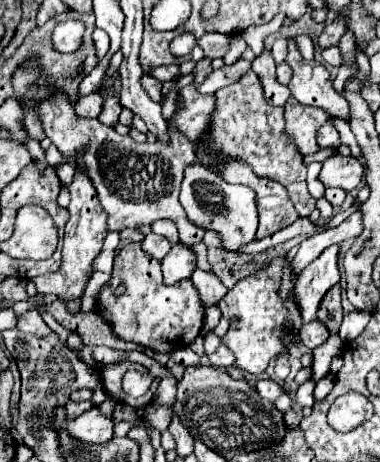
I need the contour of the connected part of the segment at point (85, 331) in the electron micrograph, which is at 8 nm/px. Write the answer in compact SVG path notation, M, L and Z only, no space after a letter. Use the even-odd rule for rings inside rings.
M55 300L53 304L49 304L47 310L55 316L55 320L63 328L67 328L71 332L77 332L81 336L81 342L85 346L107 346L107 348L121 350L121 352L141 350L139 344L127 342L127 340L115 336L111 324L105 318L101 318L97 312L83 312L81 310L77 314L73 314L59 300Z

